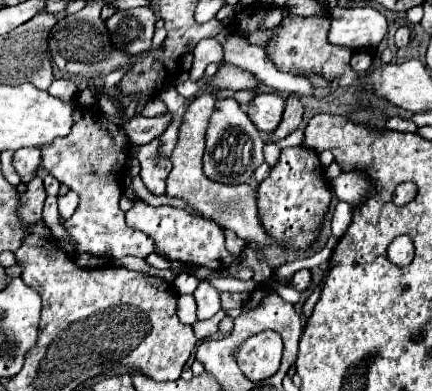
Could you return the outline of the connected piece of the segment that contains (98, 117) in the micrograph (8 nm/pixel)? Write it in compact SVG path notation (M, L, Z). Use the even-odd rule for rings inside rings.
M55 79L49 87L49 95L59 97L61 101L73 103L77 107L73 129L67 137L55 139L49 143L49 147L41 147L41 167L47 169L53 177L57 177L59 183L67 185L71 191L77 191L81 201L79 207L64 222L64 227L71 233L71 237L77 241L79 253L93 253L93 255L109 255L113 259L121 259L125 255L135 257L149 257L151 253L159 253L153 239L141 231L133 231L125 223L125 211L119 207L121 199L121 177L111 175L111 171L119 165L125 171L125 159L129 159L127 143L125 143L125 131L123 127L115 125L111 117L107 117L97 107L81 107L77 105L79 87L69 79Z

